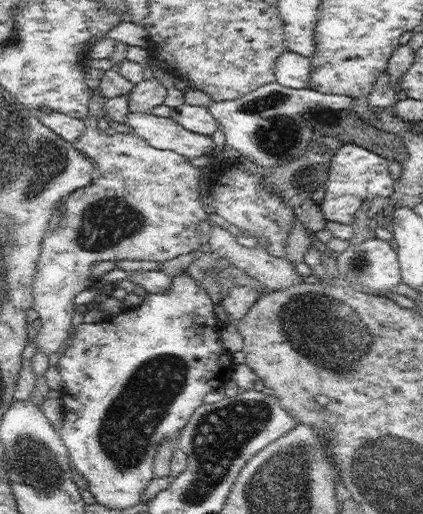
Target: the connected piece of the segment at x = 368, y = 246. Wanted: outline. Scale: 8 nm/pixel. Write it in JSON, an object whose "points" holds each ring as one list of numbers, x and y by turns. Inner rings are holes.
{"points":[[368,237,361,244,350,245,345,251,337,254,336,258,339,278,352,285,357,284,364,292,386,293,402,281,397,250,392,248,392,243,388,240]]}

